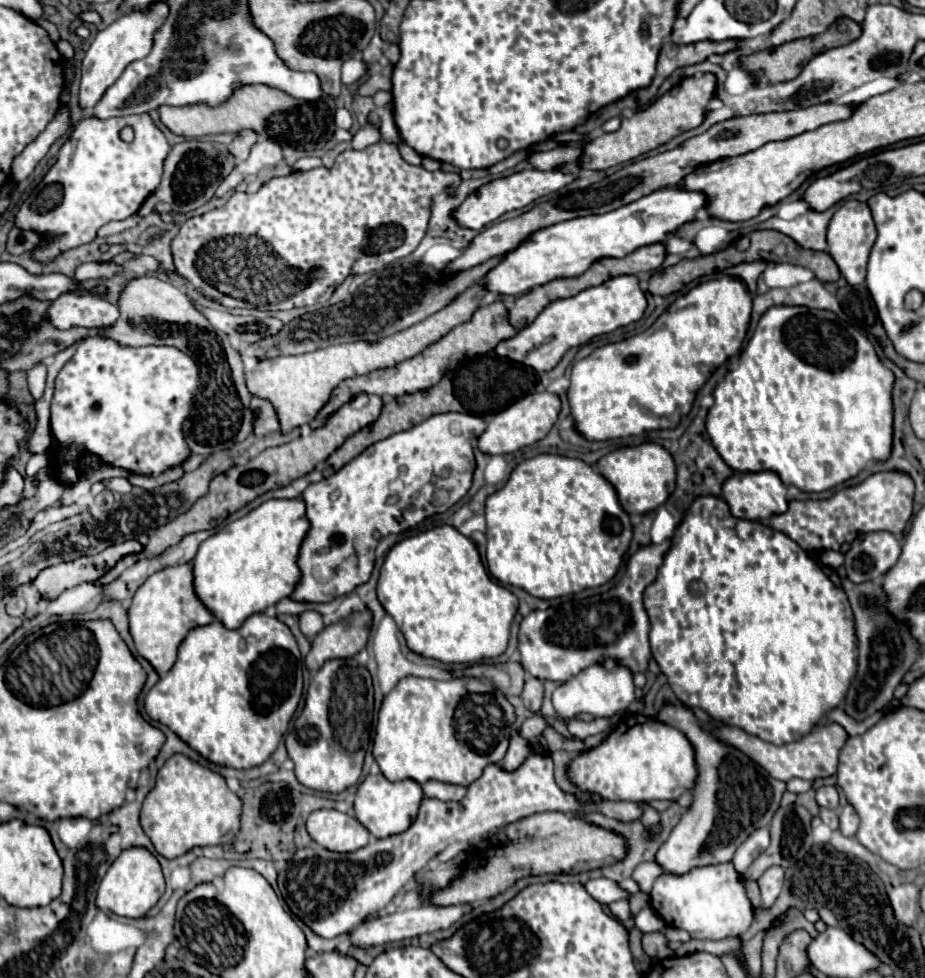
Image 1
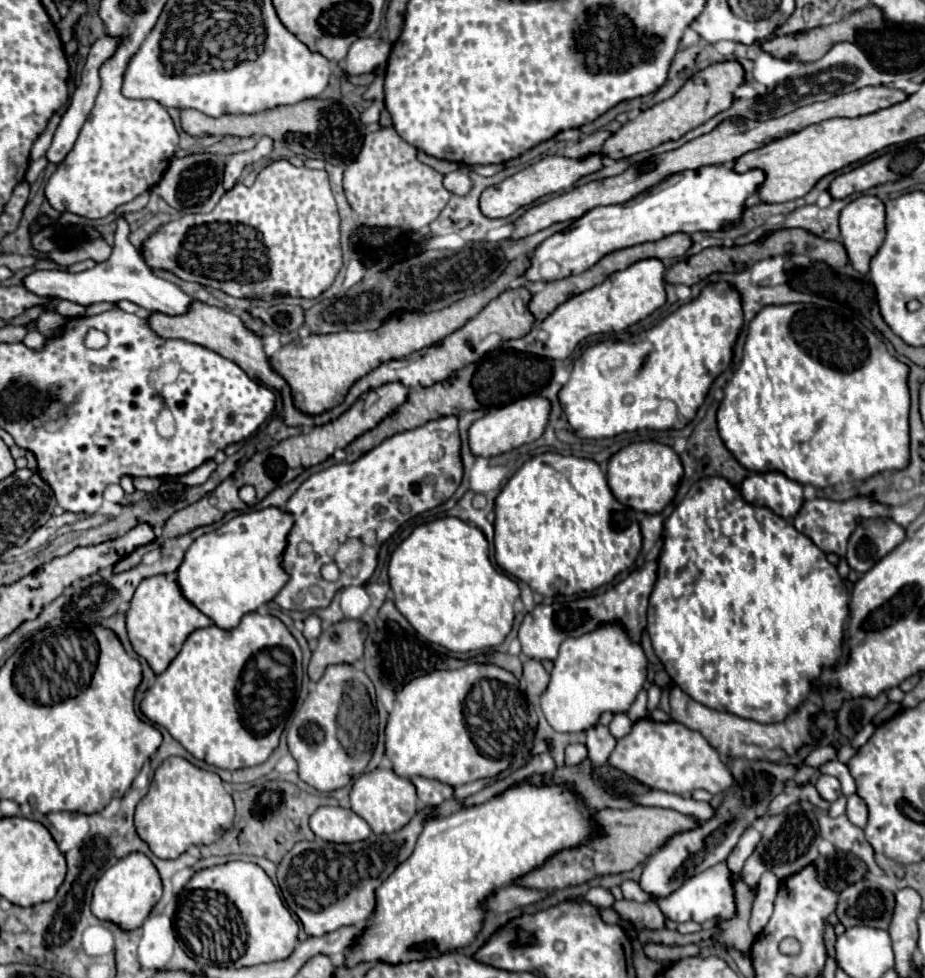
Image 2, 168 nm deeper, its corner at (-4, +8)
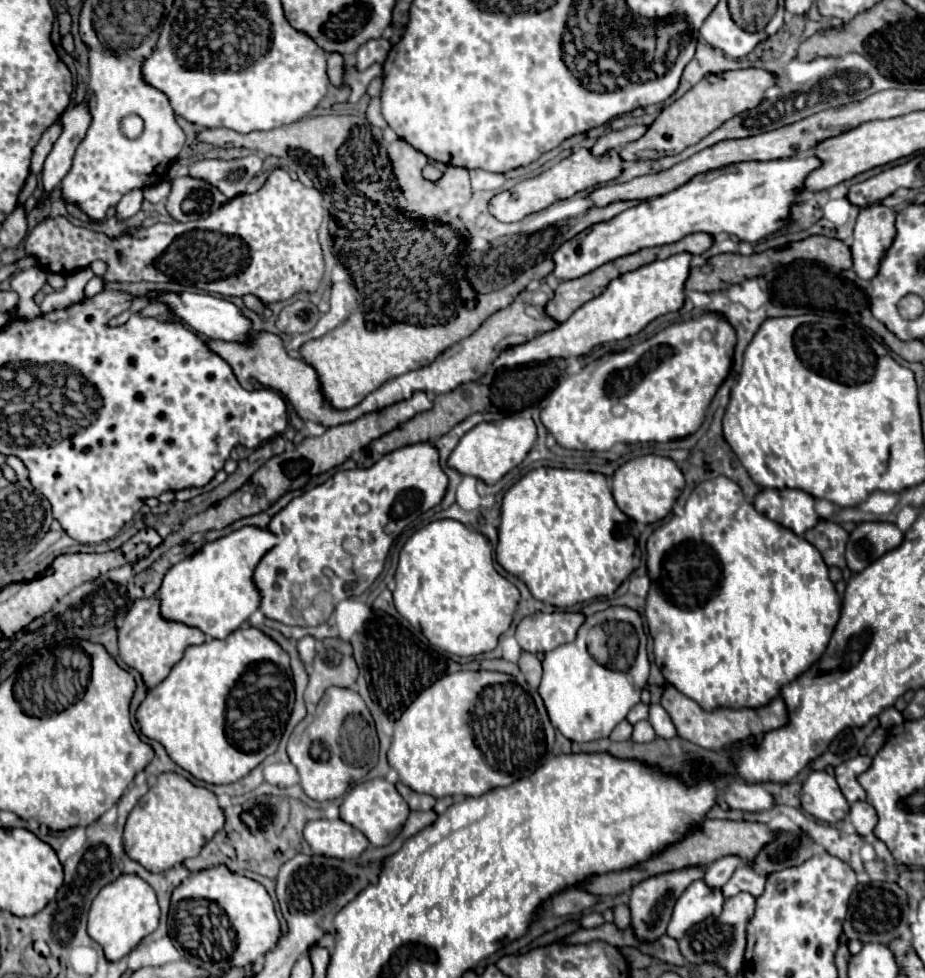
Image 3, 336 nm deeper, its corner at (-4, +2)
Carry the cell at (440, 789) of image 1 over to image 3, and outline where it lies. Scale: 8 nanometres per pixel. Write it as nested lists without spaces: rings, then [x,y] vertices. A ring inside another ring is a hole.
[[[396,782],[396,790],[400,792],[400,796],[408,802],[410,810],[432,810],[436,798],[428,796],[428,794],[418,794],[414,790],[410,790],[408,786],[404,786],[402,782]]]

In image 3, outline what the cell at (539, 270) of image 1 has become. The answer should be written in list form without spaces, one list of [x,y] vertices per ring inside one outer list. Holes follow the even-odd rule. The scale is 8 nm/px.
[[[808,154],[804,158],[778,158],[770,162],[740,162],[724,166],[722,170],[698,174],[686,186],[628,208],[618,214],[618,218],[600,222],[564,242],[552,256],[556,264],[554,274],[560,280],[580,278],[620,256],[628,256],[650,246],[672,244],[696,232],[708,232],[712,236],[728,232],[740,240],[758,242],[790,224],[790,212],[796,198],[804,192],[804,180],[820,166],[822,160]]]

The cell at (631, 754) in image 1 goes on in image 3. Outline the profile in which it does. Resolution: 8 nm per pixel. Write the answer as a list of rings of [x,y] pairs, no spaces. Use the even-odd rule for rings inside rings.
[[[738,780],[732,782],[730,788],[726,790],[726,802],[734,810],[758,814],[774,806],[774,796],[766,792],[760,784],[748,784],[744,780]]]

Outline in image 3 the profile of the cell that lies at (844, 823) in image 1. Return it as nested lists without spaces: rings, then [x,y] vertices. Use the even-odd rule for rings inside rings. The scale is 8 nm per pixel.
[[[854,802],[850,806],[848,820],[854,824],[854,828],[860,836],[868,838],[868,836],[872,836],[872,830],[878,822],[878,816],[876,816],[876,810],[868,802]]]

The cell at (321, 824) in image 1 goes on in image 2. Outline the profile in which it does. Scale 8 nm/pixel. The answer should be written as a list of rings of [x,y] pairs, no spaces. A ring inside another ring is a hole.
[[[322,806],[310,816],[312,832],[330,842],[358,842],[370,836],[370,826],[352,810],[340,806]]]

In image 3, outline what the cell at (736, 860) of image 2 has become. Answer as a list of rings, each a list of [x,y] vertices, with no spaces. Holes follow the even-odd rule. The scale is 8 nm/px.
[[[726,856],[726,858],[720,858],[718,862],[712,862],[710,866],[706,866],[706,872],[704,872],[704,882],[710,886],[710,888],[722,888],[732,872],[740,866],[740,858],[734,858],[734,856]]]

